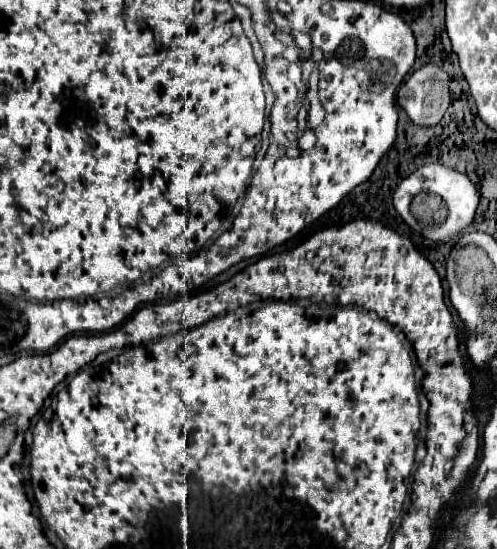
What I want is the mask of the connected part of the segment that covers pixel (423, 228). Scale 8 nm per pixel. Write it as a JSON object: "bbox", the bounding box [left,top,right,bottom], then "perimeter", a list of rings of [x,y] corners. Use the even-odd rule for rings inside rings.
{"bbox":[393,164,479,242],"perimeter":[[[425,164],[397,186],[393,204],[405,224],[423,238],[433,242],[447,242],[473,222],[479,206],[479,194],[475,184],[465,174],[443,164]]]}

